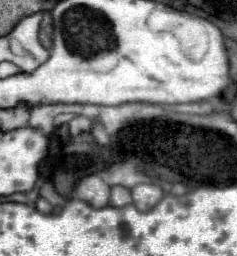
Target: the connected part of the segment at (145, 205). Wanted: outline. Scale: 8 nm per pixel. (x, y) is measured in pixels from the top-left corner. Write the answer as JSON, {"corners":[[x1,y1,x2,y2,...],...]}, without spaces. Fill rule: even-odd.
{"corners":[[142,183,142,185,136,185,136,187,132,189,134,205,136,205,140,211,152,209,162,197,164,197,162,187,160,187,160,185,154,185,154,183]]}

